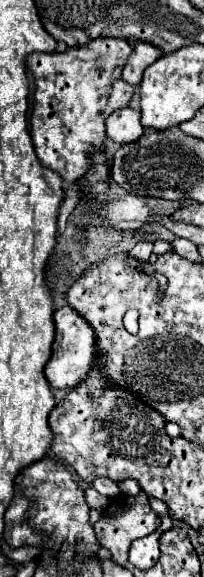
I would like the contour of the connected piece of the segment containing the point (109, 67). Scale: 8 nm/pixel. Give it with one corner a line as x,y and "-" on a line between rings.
94,39
88,47
70,47
64,53
32,53
28,55
28,69
36,79
34,109
30,117
30,135
40,163
56,171
66,185
76,183
88,171
86,153
90,145
104,147
104,121
120,107
128,107
134,89
122,81
122,69
132,53
132,45
124,39

